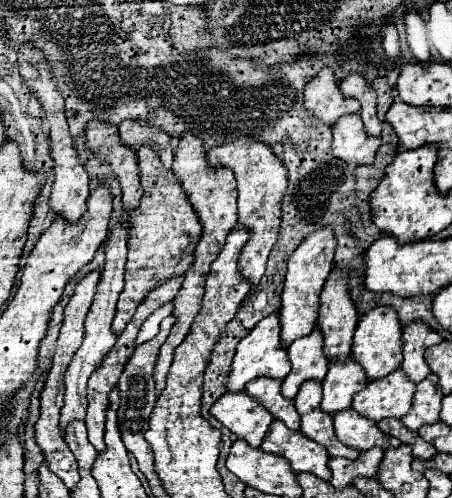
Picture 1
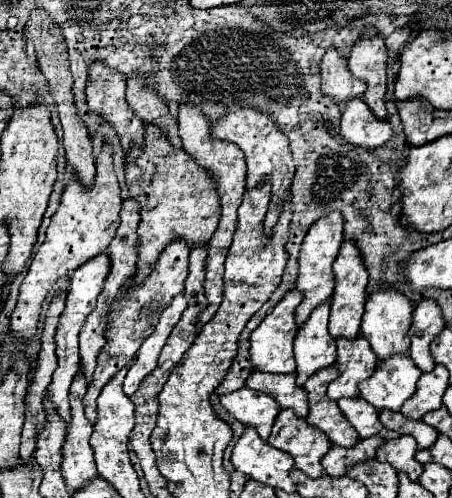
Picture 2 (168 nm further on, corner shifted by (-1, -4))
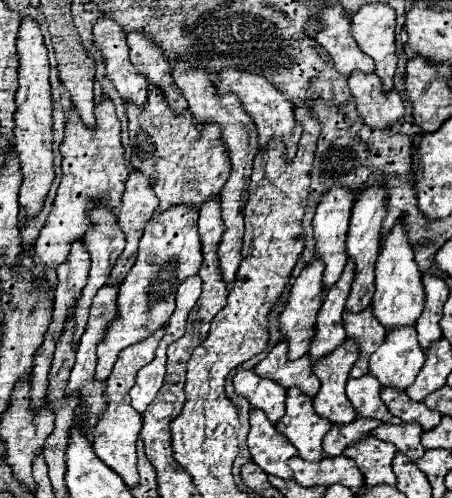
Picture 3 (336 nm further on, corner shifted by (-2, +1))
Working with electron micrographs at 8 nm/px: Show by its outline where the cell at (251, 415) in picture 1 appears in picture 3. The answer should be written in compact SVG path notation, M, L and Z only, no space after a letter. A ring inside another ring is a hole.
M238 370L234 376L234 388L248 398L252 408L264 410L270 422L276 424L284 414L286 388L282 388L282 384L262 378L254 370Z

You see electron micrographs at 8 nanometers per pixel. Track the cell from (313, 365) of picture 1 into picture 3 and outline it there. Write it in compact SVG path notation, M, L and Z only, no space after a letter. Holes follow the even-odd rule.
M346 264L342 276L338 282L328 290L324 304L318 312L318 322L316 322L316 336L310 344L310 358L316 362L318 358L330 354L338 344L344 342L346 330L342 328L342 304L346 304L346 292L350 292L350 280L354 278L354 264Z

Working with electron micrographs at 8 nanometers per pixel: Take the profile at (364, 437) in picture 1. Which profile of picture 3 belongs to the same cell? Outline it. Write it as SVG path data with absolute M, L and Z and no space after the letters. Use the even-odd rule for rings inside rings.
M364 374L362 378L348 380L346 396L352 402L352 406L356 408L358 416L370 416L370 418L378 418L388 424L400 424L402 420L392 416L392 412L388 412L386 404L382 404L380 388L382 386L378 384L378 380L374 380L374 376Z

